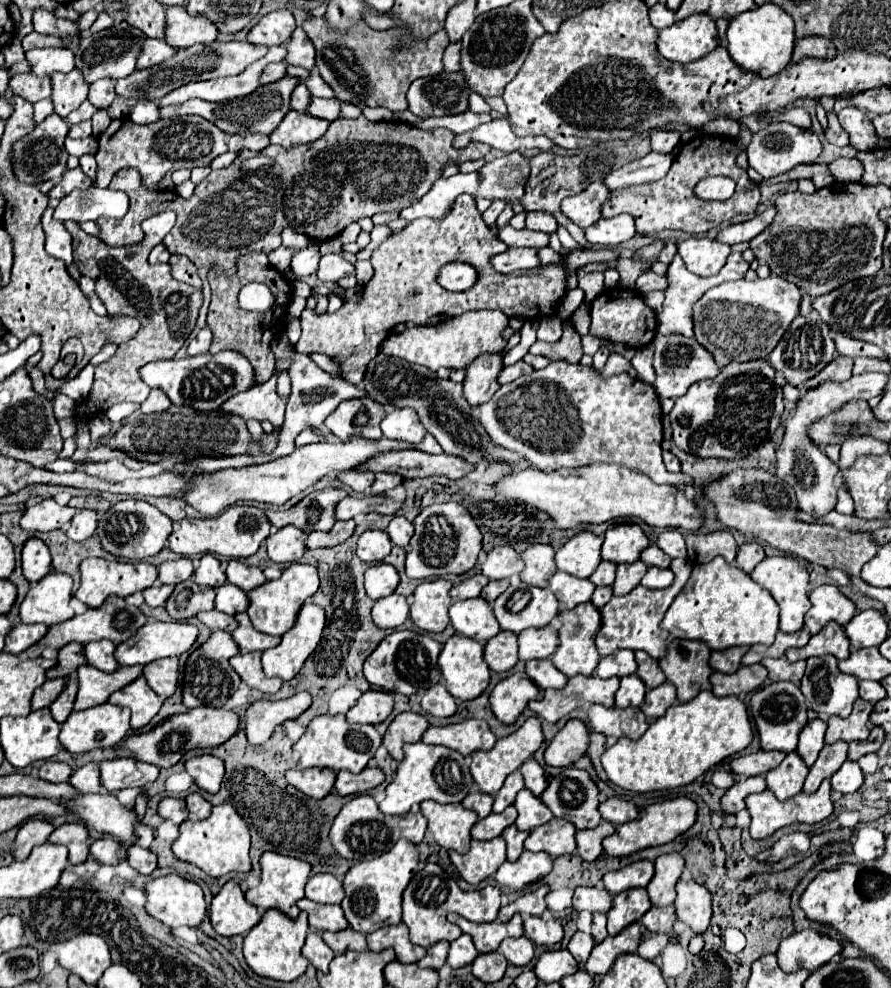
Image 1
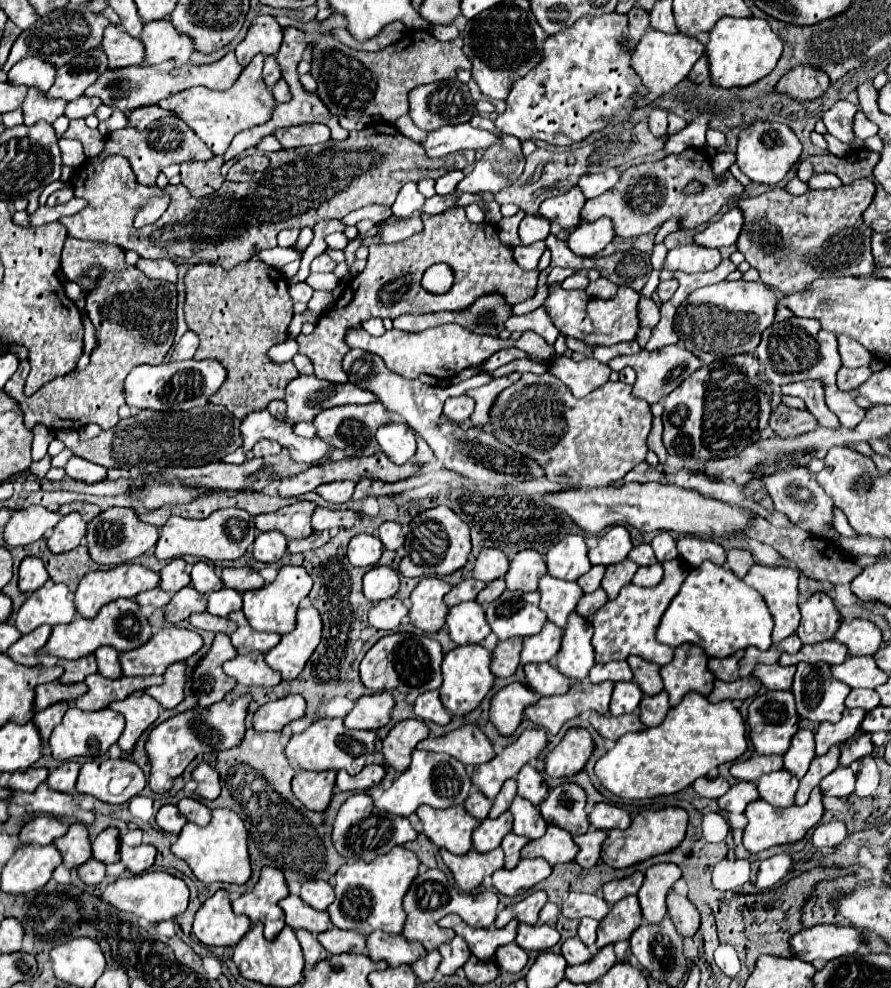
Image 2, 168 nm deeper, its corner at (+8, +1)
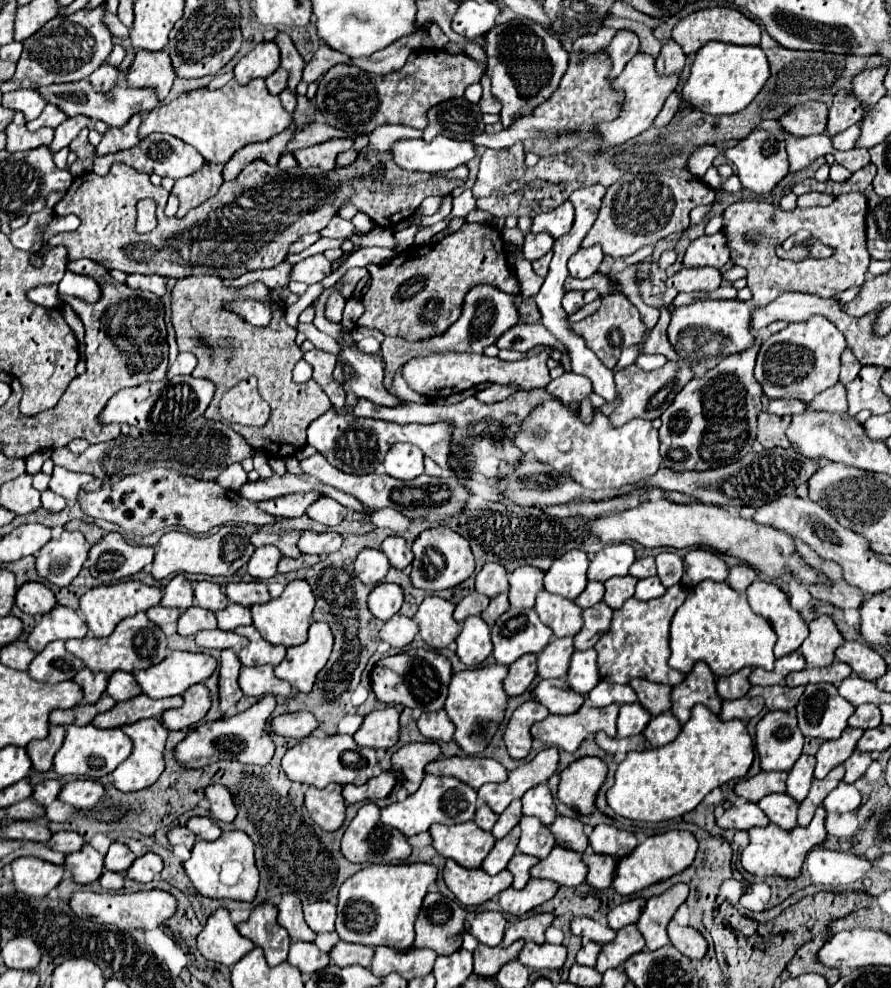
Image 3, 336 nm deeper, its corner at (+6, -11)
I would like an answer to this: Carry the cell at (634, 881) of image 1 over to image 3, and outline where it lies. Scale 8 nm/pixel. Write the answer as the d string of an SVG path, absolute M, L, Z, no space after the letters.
M638 897L638 899L632 899L632 901L626 901L618 907L614 907L610 913L608 913L608 925L614 929L614 931L620 931L622 927L626 925L634 925L640 915L642 915L642 909L646 905L646 899Z

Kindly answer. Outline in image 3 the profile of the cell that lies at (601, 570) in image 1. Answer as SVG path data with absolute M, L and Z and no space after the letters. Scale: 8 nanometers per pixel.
M590 581L590 583L586 585L586 589L576 597L574 603L576 603L578 607L582 607L582 609L588 609L588 607L600 603L602 597L604 597L604 585L598 583L598 581Z

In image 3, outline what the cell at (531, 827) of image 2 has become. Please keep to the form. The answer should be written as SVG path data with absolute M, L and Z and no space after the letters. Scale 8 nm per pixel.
M524 817L520 821L520 829L522 829L522 837L520 837L518 849L524 851L524 855L534 855L538 859L544 859L550 855L550 851L556 845L556 839L550 833L550 829L540 823L540 819Z

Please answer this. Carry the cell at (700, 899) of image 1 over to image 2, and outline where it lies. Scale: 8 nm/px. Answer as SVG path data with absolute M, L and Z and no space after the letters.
M676 891L668 893L666 905L668 905L672 923L676 925L676 931L682 937L692 937L700 927L700 913L698 913L696 905L688 897L678 895Z

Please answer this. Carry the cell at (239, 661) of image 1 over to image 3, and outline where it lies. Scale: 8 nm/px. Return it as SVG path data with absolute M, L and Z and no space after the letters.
M272 665L242 667L238 683L240 683L240 689L244 691L244 695L250 695L250 697L290 695L290 685L274 675Z

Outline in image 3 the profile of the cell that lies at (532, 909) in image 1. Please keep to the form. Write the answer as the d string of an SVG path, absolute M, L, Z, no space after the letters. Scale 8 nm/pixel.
M538 913L538 915L532 915L532 917L516 921L514 925L510 925L506 929L506 935L502 939L502 947L512 945L516 939L544 943L544 931L550 927L552 919L554 917L550 913Z

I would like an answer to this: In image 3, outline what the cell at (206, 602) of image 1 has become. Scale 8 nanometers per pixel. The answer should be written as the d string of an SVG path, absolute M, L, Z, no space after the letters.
M190 607L188 611L182 613L182 617L178 619L178 633L182 637L188 635L196 635L198 631L204 629L214 629L216 627L216 617L212 611L202 609L202 607Z

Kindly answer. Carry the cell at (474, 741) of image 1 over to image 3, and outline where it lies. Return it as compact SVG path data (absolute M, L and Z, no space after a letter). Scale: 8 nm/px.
M450 757L438 759L426 767L430 775L450 775L458 781L470 785L472 789L480 789L484 783L504 783L508 779L508 771L490 757Z

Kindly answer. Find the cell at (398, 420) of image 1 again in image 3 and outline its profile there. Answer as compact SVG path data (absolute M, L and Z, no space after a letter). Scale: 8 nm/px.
M398 443L396 447L392 447L384 459L384 467L386 473L402 479L402 481L410 481L416 479L418 475L424 473L424 455L416 445L410 443Z

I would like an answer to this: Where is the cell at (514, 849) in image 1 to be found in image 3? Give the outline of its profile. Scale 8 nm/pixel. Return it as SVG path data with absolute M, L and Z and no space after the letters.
M516 853L510 863L508 863L508 871L514 875L514 883L512 887L514 889L524 889L524 885L528 883L530 879L530 869L538 863L536 857L530 857L530 855L524 855L524 853Z

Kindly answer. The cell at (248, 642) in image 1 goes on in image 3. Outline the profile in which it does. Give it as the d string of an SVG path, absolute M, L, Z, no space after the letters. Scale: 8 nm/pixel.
M252 625L236 627L236 633L244 635L250 641L250 645L238 653L244 667L256 667L256 665L274 665L276 667L286 655L286 647L268 643L266 639L262 639L258 629Z

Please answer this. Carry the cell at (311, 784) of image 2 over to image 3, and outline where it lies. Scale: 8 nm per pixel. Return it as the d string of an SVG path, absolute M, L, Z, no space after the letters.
M330 783L324 789L310 787L306 793L306 807L312 819L324 831L340 829L346 817L346 801L342 797L342 785Z

